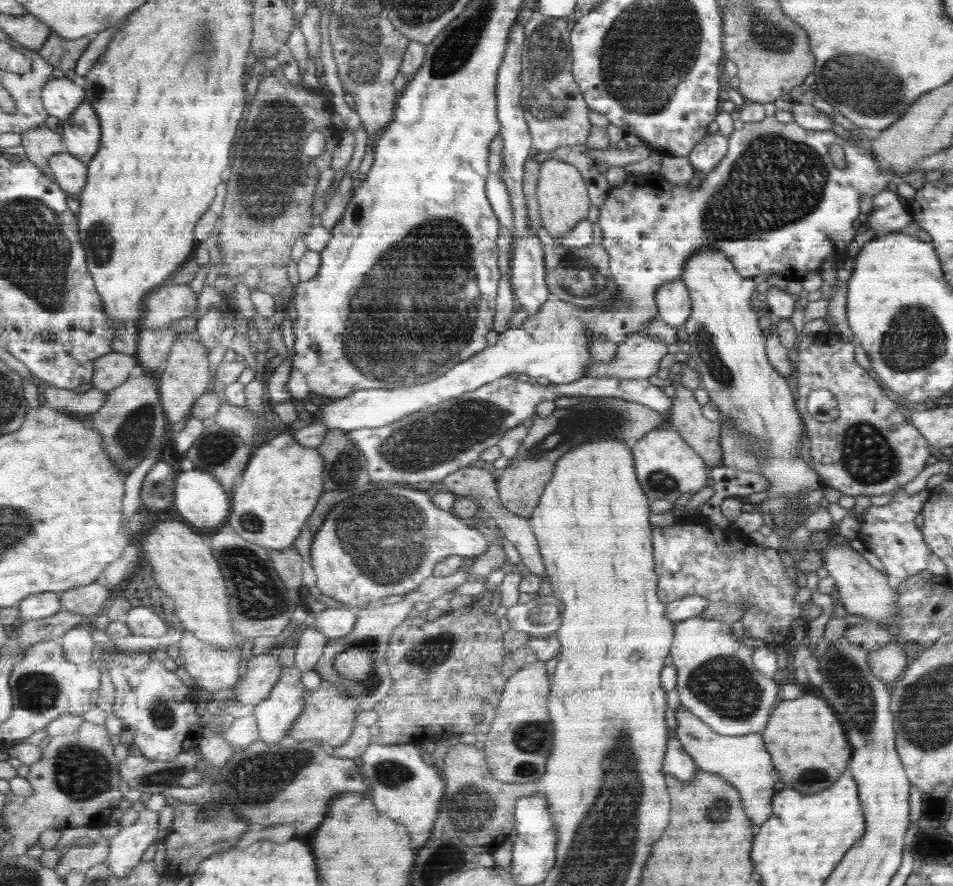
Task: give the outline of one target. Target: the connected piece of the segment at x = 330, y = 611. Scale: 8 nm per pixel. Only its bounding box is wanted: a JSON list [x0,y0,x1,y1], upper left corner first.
[311,607,357,641]

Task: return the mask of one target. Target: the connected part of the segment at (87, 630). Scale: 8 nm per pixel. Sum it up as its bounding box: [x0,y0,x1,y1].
[59,623,94,664]

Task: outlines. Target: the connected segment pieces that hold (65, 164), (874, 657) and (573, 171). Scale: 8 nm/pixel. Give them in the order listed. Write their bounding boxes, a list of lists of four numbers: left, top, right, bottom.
[[49,152,89,194],[870,639,910,683],[538,159,590,240]]

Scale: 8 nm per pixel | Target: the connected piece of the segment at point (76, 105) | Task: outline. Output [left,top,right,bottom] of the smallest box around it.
[43,77,87,122]

